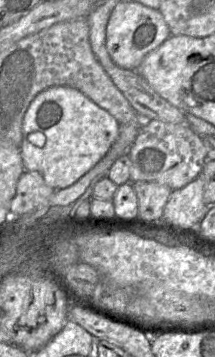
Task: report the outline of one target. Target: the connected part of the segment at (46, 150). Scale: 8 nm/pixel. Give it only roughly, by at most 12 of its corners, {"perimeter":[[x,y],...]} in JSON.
{"perimeter":[[79,90],[29,104],[25,171],[65,189],[109,151],[119,123]]}

